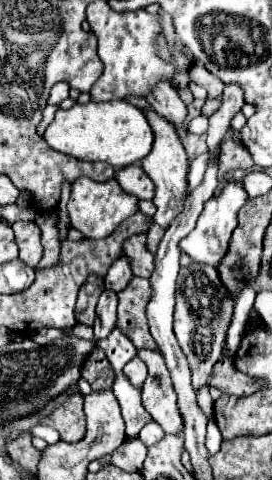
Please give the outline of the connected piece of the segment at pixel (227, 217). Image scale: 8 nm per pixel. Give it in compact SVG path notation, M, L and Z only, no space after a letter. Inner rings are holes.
M227 181L223 191L205 203L205 207L197 219L197 227L185 239L181 239L181 243L179 243L181 251L185 251L197 263L217 267L229 251L229 241L231 241L233 229L237 227L237 213L245 203L247 203L247 191L243 189L243 185L235 183L235 181Z

